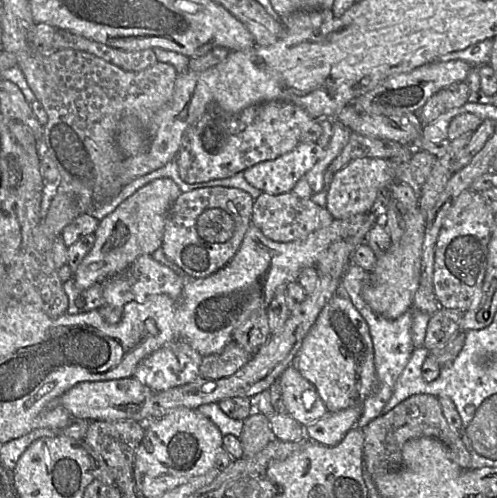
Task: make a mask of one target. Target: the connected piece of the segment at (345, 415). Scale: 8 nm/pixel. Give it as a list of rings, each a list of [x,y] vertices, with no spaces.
[[[362,405],[335,412],[327,412],[318,421],[305,426],[305,437],[325,446],[335,446],[346,434],[358,427]]]

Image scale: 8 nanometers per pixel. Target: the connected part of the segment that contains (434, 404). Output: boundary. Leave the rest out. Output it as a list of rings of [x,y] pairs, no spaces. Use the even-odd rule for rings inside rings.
[[[417,394],[402,401],[389,412],[382,413],[361,428],[363,441],[364,473],[375,482],[379,475],[398,470],[403,462],[404,445],[414,439],[431,437],[440,440],[448,448],[452,460],[462,469],[472,469],[472,461],[465,449],[460,433],[450,427],[445,419],[439,398],[429,394]]]

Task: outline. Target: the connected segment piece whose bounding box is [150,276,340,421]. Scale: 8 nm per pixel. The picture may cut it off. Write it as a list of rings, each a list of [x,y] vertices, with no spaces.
[[[320,276],[316,290],[297,306],[297,309],[292,312],[291,317],[282,330],[279,333],[273,333],[267,343],[262,346],[245,366],[229,377],[217,380],[199,377],[187,385],[154,394],[151,402],[150,421],[156,421],[178,408],[197,409],[201,405],[219,403],[222,400],[234,397],[251,398],[269,389],[280,378],[286,368],[294,365],[294,360],[302,347],[305,337],[339,287],[340,279],[332,278],[331,276]]]

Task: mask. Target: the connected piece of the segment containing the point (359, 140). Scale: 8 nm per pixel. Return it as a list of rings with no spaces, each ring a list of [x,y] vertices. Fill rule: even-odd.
[[[351,133],[347,144],[340,154],[330,163],[328,170],[331,179],[334,173],[346,166],[350,161],[358,158],[382,158],[391,159],[403,152],[411,152],[406,145],[393,140],[371,138]]]

